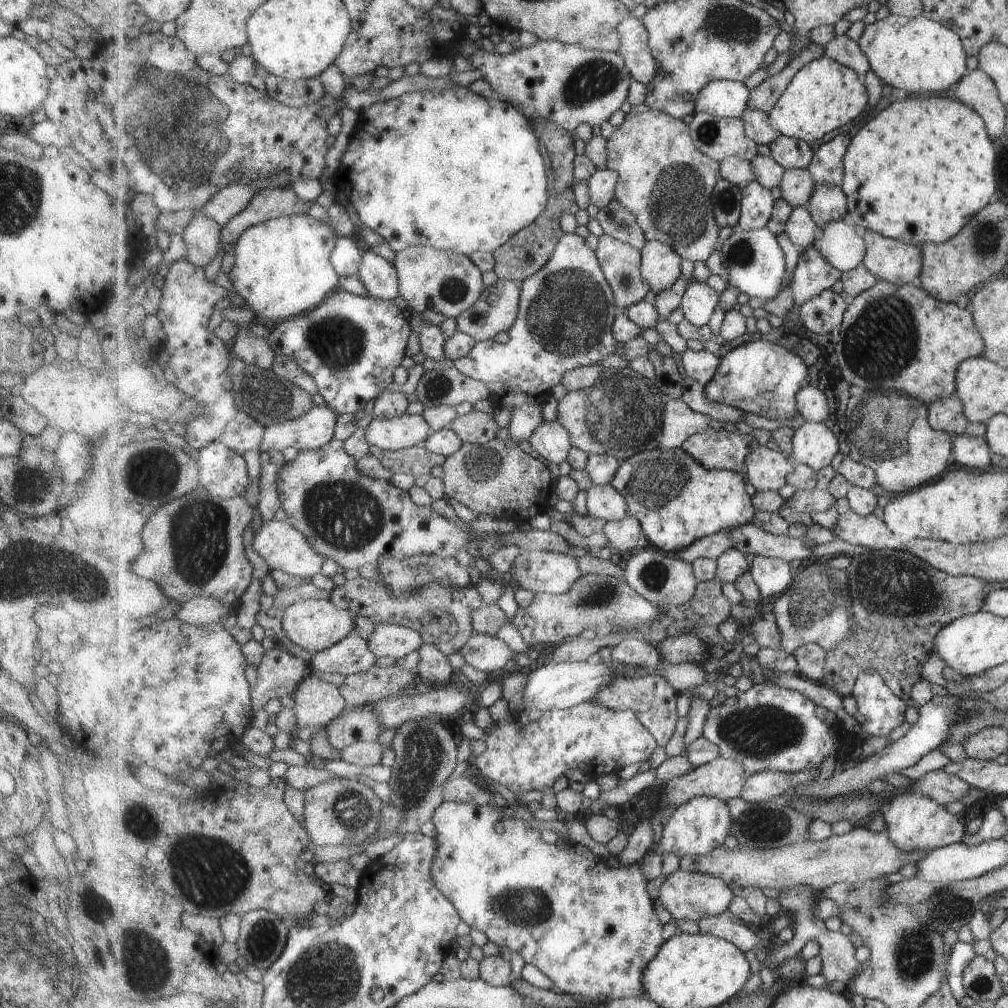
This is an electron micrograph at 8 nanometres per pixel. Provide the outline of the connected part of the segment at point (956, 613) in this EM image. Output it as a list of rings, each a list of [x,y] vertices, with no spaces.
[[[865,549],[865,556],[857,556],[847,571],[849,590],[853,598],[859,632],[839,642],[835,648],[827,650],[825,678],[822,683],[840,696],[853,695],[857,678],[865,671],[875,671],[883,676],[891,691],[903,701],[912,700],[911,692],[921,680],[921,668],[936,652],[935,638],[943,628],[962,617],[983,611],[990,582],[970,575],[953,576],[933,568],[925,560],[913,554],[893,550]]]

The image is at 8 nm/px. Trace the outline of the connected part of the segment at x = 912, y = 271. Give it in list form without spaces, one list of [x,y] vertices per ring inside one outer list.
[[[864,231],[867,250],[864,266],[879,280],[905,285],[919,281],[923,267],[922,247],[895,240],[875,231]]]

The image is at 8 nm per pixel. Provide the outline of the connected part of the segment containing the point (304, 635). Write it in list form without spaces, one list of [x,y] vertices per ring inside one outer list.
[[[299,600],[287,607],[282,619],[282,629],[286,638],[305,651],[320,652],[335,646],[351,635],[355,629],[355,616],[345,608],[339,608],[328,600]]]

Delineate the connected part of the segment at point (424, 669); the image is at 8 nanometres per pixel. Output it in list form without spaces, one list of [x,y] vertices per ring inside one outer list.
[[[425,644],[420,649],[420,654],[421,662],[417,673],[421,680],[428,681],[434,687],[437,687],[436,684],[449,685],[455,669],[449,664],[448,657],[440,652],[437,646]]]

